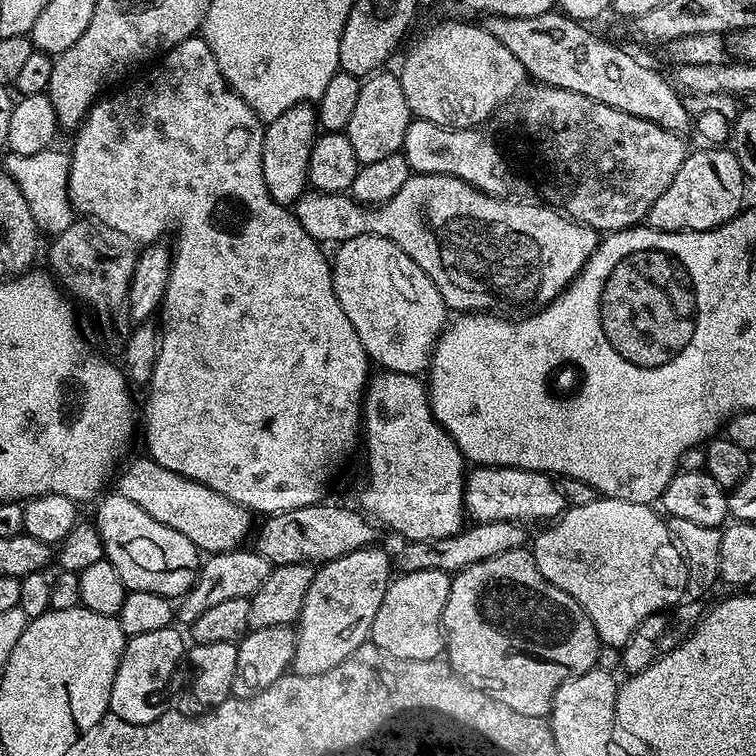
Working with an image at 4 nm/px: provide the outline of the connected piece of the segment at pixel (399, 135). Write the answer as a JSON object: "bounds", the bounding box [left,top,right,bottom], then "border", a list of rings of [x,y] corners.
{"bounds":[346,70,414,164],"border":[[[381,70],[361,83],[354,114],[350,114],[346,135],[360,164],[378,162],[378,158],[390,158],[390,154],[401,151],[406,130],[414,119],[403,94],[399,75],[395,71],[388,71]]]}

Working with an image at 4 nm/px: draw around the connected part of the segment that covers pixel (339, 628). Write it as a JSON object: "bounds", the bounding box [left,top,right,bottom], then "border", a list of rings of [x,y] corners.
{"bounds":[290,547,392,675],"border":[[[378,547],[356,549],[315,569],[299,619],[294,624],[296,645],[290,668],[295,675],[326,674],[326,670],[334,670],[338,662],[350,658],[369,639],[374,615],[378,614],[392,580],[390,552],[388,556],[386,549]]]}

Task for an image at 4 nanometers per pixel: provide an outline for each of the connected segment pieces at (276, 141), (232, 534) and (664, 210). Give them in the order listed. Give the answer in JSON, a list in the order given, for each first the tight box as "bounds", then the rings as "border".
[{"bounds":[262,103,318,206],"border":[[[311,103],[295,104],[286,114],[278,114],[278,118],[267,121],[262,142],[262,178],[266,178],[266,190],[274,198],[274,202],[285,206],[295,205],[309,187],[308,167],[311,150],[318,137],[318,112]]]},{"bounds":[115,454,253,553],"border":[[[147,454],[131,460],[119,469],[115,477],[115,491],[130,498],[134,506],[142,506],[142,510],[146,510],[146,514],[150,514],[154,522],[162,522],[162,526],[170,526],[170,530],[186,534],[186,538],[190,538],[190,542],[194,542],[194,546],[200,549],[201,553],[232,552],[245,543],[243,540],[247,538],[248,531],[253,531],[253,513],[238,502],[182,474],[174,474],[174,470],[166,470],[166,466],[158,466],[158,462],[154,462]]]},{"bounds":[647,146,745,232],"border":[[[700,146],[697,152],[685,155],[678,174],[674,174],[674,182],[650,206],[647,227],[660,232],[705,232],[722,226],[745,207],[744,184],[744,171],[731,150],[724,146]]]}]

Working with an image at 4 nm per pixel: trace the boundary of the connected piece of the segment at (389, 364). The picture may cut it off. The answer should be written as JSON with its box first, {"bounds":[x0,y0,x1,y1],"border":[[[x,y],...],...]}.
{"bounds":[331,234,449,376],"border":[[[362,234],[339,245],[331,257],[332,289],[350,318],[373,365],[389,372],[411,376],[423,373],[440,333],[449,323],[449,305],[434,282],[394,242],[381,236]]]}

